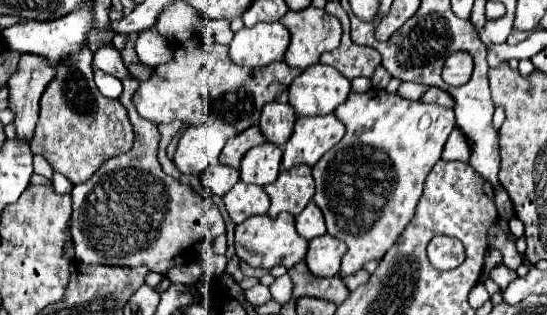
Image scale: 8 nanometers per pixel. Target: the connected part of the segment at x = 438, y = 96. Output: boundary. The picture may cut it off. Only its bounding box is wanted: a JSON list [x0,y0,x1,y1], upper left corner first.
[421,88,453,108]

